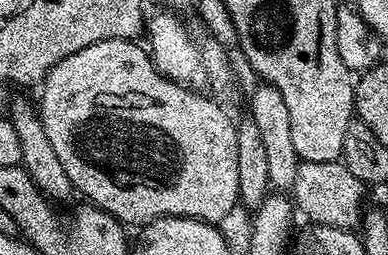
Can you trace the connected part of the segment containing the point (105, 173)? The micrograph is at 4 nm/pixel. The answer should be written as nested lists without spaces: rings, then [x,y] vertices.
[[[107,39],[97,41],[91,47],[83,47],[83,51],[75,51],[75,55],[67,55],[51,71],[43,84],[40,86],[41,109],[39,105],[39,116],[43,123],[43,131],[47,131],[47,140],[51,142],[51,147],[55,151],[59,163],[63,163],[63,171],[67,171],[67,179],[71,179],[74,190],[81,193],[86,202],[92,203],[98,209],[107,211],[126,227],[144,227],[150,225],[155,219],[160,217],[194,217],[200,221],[218,223],[239,204],[239,174],[238,174],[238,148],[236,147],[237,126],[234,119],[225,114],[225,109],[221,105],[216,105],[212,101],[212,96],[204,92],[190,89],[188,85],[181,85],[178,81],[172,81],[170,77],[165,77],[155,67],[149,50],[144,44],[136,40],[124,41],[123,39]]]

